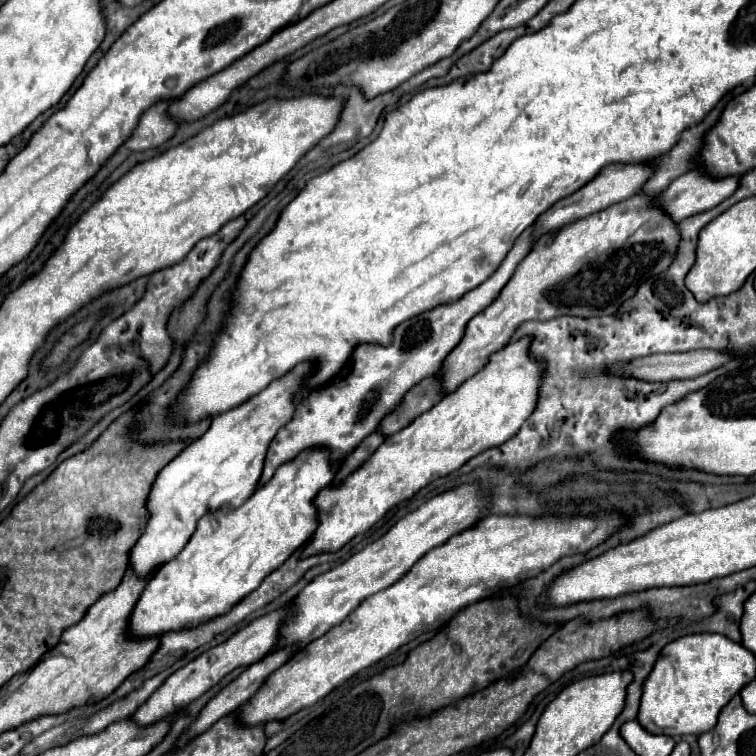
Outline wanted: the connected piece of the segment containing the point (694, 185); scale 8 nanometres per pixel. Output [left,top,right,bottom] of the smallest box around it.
[656,170,738,222]

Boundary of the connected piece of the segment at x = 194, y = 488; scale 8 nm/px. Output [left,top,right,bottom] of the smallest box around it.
[128,364,310,578]

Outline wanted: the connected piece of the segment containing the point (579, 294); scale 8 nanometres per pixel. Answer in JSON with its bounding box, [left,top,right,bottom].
[440,194,680,396]

